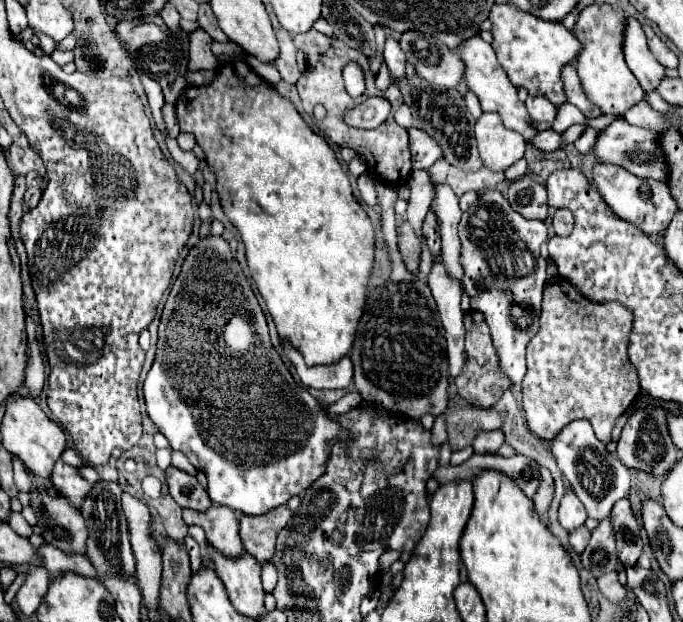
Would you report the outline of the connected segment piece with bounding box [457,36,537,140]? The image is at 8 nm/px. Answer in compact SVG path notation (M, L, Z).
M471 36L471 38L467 38L467 40L457 48L457 54L459 54L461 60L465 62L463 80L465 80L467 88L477 94L477 98L479 98L479 102L481 102L481 110L483 110L483 112L497 112L497 114L501 116L501 122L505 124L505 128L511 128L511 130L523 134L525 140L531 140L531 138L537 134L537 130L533 128L533 122L531 122L531 118L529 118L529 114L527 114L525 104L519 102L515 86L509 82L505 70L503 70L501 64L497 62L491 44L483 42L481 36Z

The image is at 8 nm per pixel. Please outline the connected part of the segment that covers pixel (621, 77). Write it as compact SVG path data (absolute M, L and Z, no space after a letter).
M591 4L581 10L577 24L573 28L573 34L581 42L581 52L577 54L575 68L581 80L581 88L585 96L593 104L601 108L605 116L623 116L631 106L643 100L645 90L641 84L637 84L637 78L627 68L621 42L623 42L623 26L625 26L625 14L619 10L613 10L609 4Z

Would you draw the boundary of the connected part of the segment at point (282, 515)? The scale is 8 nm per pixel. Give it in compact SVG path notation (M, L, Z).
M287 506L273 508L261 516L241 516L239 520L239 534L243 540L243 548L255 556L261 564L273 558L275 540L279 530L289 522L291 510Z

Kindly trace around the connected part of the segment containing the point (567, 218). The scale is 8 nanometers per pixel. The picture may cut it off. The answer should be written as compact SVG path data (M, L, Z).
M558 209L552 219L552 226L557 236L568 236L574 228L574 216L568 209Z

